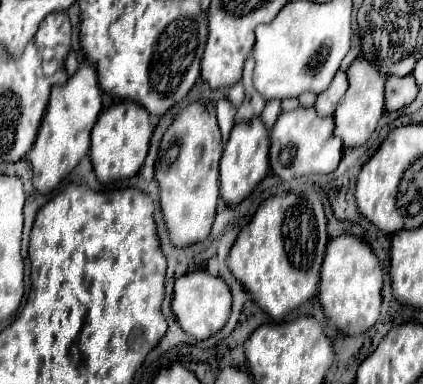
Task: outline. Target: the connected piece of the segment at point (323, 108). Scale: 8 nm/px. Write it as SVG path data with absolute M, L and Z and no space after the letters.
M339 70L331 82L331 86L327 90L323 90L321 94L317 94L317 102L315 102L315 110L321 116L331 116L335 112L335 106L339 104L339 100L343 98L347 90L347 74L343 70Z

